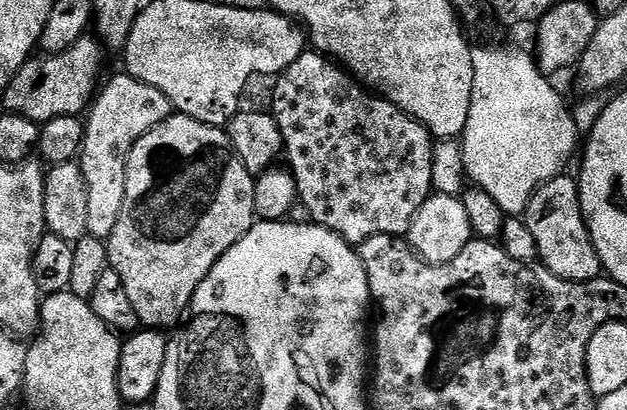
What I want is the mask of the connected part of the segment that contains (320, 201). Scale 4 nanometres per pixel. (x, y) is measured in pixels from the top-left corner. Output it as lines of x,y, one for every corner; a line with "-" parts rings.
306,49
292,65
282,71
273,80
274,83
274,107
272,114
274,120
280,125
282,134
282,145
284,148
284,159
288,164
288,170
293,175
298,186
298,198
301,206
306,206
306,211
311,220
320,227
327,227
332,233
336,233
345,243
357,245
368,241
368,237
377,235
405,236
410,230
412,221
420,213
420,205
429,199
433,188
433,155
435,140
429,129
423,123
418,123
411,117
405,115
396,105
392,105
387,99
371,93
363,84
357,82
353,75
347,73
337,62
331,61
327,56
313,50

